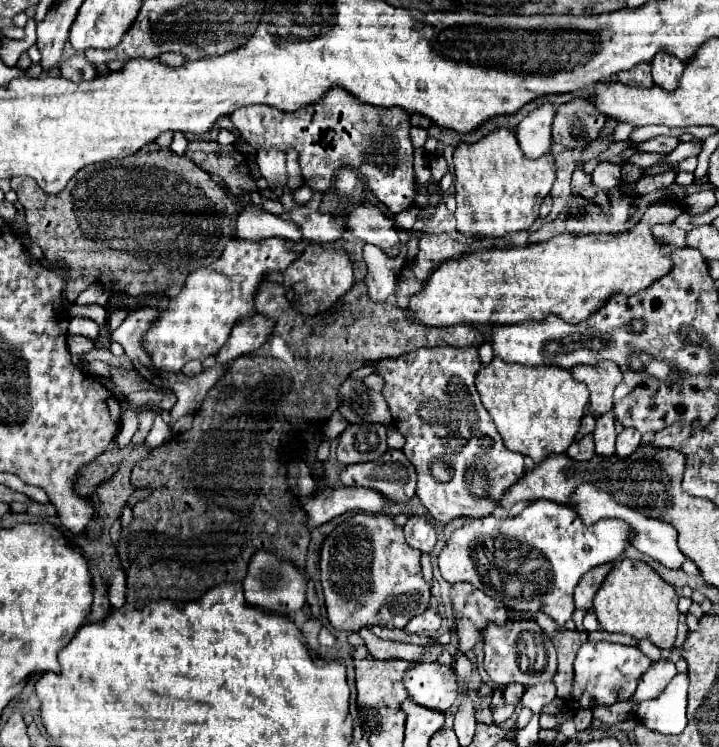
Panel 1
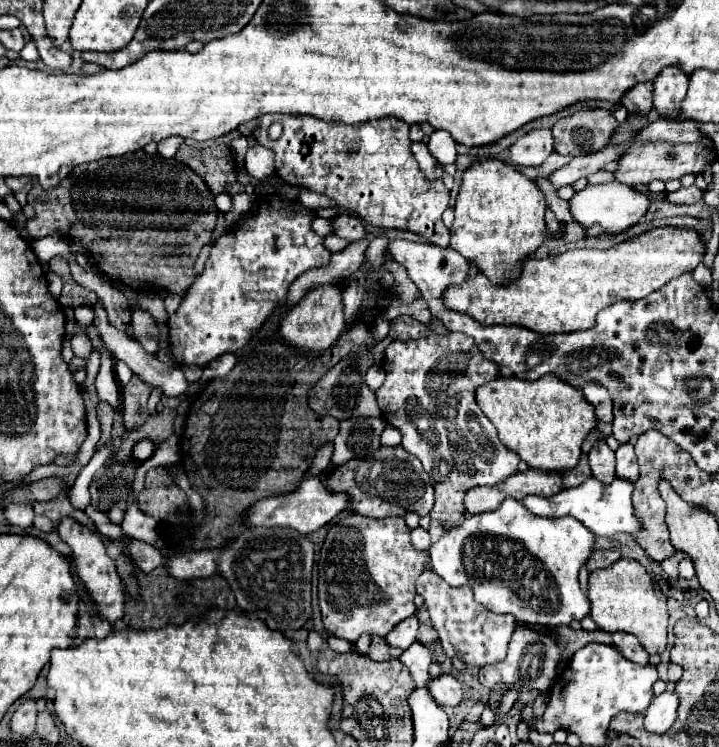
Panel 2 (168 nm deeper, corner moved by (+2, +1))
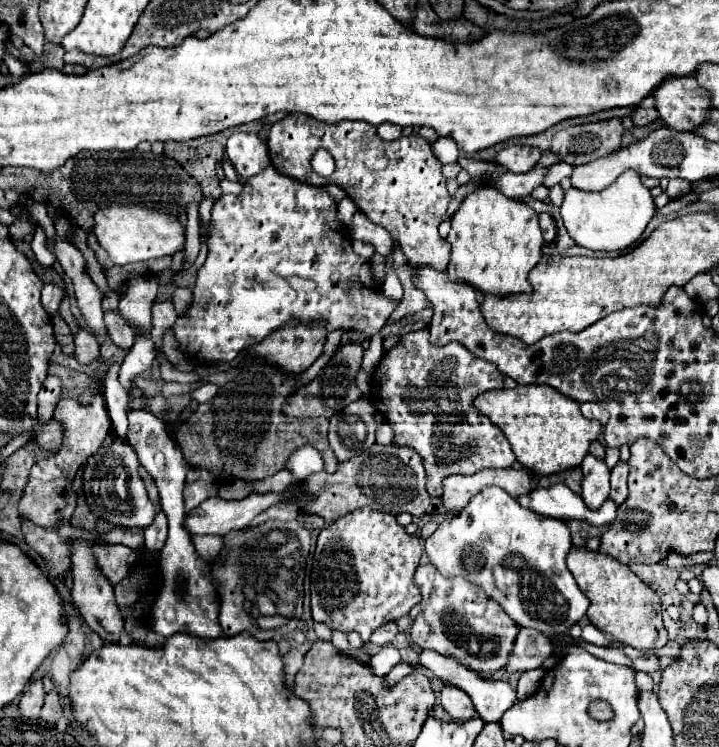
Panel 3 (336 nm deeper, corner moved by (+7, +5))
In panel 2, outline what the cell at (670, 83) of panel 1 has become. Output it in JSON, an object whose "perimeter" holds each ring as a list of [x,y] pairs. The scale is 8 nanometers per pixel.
{"perimeter":[[[668,67],[660,71],[654,79],[654,109],[666,115],[678,115],[680,103],[686,97],[688,75],[684,75],[678,67]]]}

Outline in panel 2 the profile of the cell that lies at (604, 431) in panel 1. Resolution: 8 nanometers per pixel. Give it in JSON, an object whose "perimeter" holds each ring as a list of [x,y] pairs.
{"perimeter":[[[598,441],[588,457],[592,475],[602,483],[610,483],[614,479],[614,451],[606,445],[606,441]]]}

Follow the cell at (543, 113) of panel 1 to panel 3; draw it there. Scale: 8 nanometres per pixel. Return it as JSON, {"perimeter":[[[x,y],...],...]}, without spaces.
{"perimeter":[[[511,145],[511,147],[505,147],[503,151],[499,151],[495,161],[511,173],[527,173],[537,165],[539,157],[541,157],[539,149],[523,147],[523,145]]]}

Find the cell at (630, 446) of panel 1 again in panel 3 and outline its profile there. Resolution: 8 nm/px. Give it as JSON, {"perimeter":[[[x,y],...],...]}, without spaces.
{"perimeter":[[[617,463],[611,471],[611,493],[609,499],[615,499],[615,505],[621,505],[627,499],[627,475],[629,475],[629,465],[627,463]]]}

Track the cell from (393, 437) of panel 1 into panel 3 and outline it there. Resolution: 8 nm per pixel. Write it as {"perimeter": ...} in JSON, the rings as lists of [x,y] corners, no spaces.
{"perimeter":[[[377,417],[376,443],[379,443],[379,445],[389,445],[391,439],[393,439],[391,427],[385,423],[383,417]]]}

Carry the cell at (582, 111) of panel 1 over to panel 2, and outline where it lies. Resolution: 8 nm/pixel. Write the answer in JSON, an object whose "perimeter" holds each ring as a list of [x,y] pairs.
{"perimeter":[[[584,107],[566,115],[554,125],[554,151],[560,155],[586,155],[608,145],[612,131],[618,127],[614,115],[600,107]]]}

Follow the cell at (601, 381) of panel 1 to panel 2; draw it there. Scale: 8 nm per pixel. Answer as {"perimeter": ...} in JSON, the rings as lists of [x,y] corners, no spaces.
{"perimeter":[[[584,383],[582,393],[594,405],[596,417],[604,423],[610,423],[612,421],[612,399],[606,387],[600,387],[600,383]]]}

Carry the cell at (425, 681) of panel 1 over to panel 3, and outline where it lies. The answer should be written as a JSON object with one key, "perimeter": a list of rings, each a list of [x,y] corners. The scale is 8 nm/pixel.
{"perimeter":[[[445,685],[441,689],[439,701],[441,701],[441,707],[451,715],[453,721],[469,721],[469,719],[477,717],[477,711],[475,711],[469,695],[459,691],[457,687]]]}

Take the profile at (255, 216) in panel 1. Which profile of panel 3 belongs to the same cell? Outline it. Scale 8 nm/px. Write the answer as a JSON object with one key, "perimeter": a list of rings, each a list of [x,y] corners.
{"perimeter":[[[179,287],[179,289],[175,291],[175,295],[173,295],[173,301],[175,301],[175,309],[177,309],[179,313],[183,313],[183,311],[189,307],[189,303],[191,303],[191,291],[185,289],[185,287]]]}

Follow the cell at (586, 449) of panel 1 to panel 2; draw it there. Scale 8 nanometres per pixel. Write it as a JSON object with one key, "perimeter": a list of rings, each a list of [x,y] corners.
{"perimeter":[[[584,453],[578,461],[578,465],[574,469],[570,469],[568,473],[564,473],[564,487],[570,487],[570,485],[580,485],[584,479],[592,477],[590,473],[590,465],[588,465],[588,455]]]}

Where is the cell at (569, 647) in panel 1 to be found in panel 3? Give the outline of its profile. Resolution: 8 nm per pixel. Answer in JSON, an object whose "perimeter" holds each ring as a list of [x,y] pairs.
{"perimeter":[[[613,643],[613,647],[619,647],[619,649],[623,649],[623,651],[629,655],[629,659],[633,661],[635,671],[645,671],[645,673],[659,671],[659,657],[657,657],[655,653],[637,651],[637,649],[627,647],[627,645],[621,645],[621,643]]]}

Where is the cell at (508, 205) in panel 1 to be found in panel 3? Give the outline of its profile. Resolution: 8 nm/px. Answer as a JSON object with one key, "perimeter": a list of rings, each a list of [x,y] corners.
{"perimeter":[[[491,185],[479,187],[471,193],[461,209],[451,219],[451,233],[447,237],[451,243],[451,263],[449,279],[473,285],[481,293],[507,297],[517,293],[531,293],[531,283],[527,279],[529,271],[541,259],[543,235],[539,227],[537,213],[531,211],[521,201],[503,197]]]}

